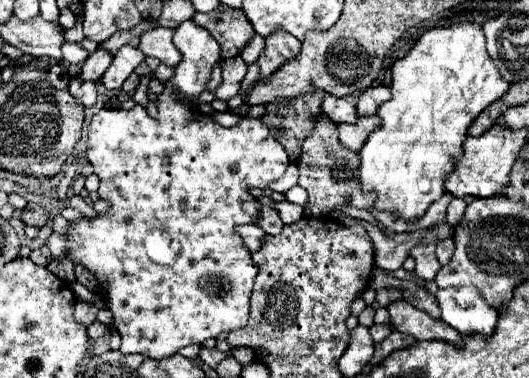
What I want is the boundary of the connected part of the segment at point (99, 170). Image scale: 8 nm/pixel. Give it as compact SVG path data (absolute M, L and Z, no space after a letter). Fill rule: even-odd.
M186 20L186 22L182 22L174 30L174 46L182 52L182 62L176 66L174 76L170 78L170 82L166 82L166 90L158 96L158 120L152 120L148 116L146 108L142 108L142 106L134 106L132 110L108 110L108 108L102 108L90 120L86 156L88 156L88 162L94 166L94 174L100 178L100 188L98 188L100 198L108 200L112 206L108 208L108 212L104 212L104 214L100 214L96 218L76 220L74 226L72 226L72 234L70 236L52 234L52 238L48 240L48 250L50 250L50 254L54 258L68 256L68 258L72 258L74 264L86 266L90 272L94 272L100 278L100 288L102 288L100 294L108 300L108 308L110 308L110 312L114 316L116 330L122 336L120 352L124 352L124 354L142 354L142 356L154 358L154 360L168 358L172 354L176 354L184 346L202 344L208 338L218 338L218 334L230 332L230 330L236 330L236 328L242 328L248 322L250 294L252 294L254 278L258 274L258 266L252 262L250 250L244 248L244 242L240 240L240 236L236 236L234 226L236 224L250 224L250 222L254 222L256 220L256 212L260 208L260 202L256 202L254 196L246 188L248 186L268 186L272 180L280 178L286 172L286 166L290 164L286 150L272 136L272 132L266 128L266 124L260 118L248 118L246 116L236 126L224 128L216 120L212 120L212 116L204 116L204 114L196 112L192 104L182 104L182 102L174 100L172 88L178 88L184 98L194 98L200 92L204 92L206 90L206 82L210 80L210 72L212 72L214 64L220 62L220 46L210 36L210 32L204 30L204 28L200 28L194 20Z

